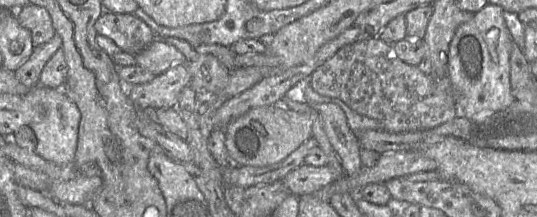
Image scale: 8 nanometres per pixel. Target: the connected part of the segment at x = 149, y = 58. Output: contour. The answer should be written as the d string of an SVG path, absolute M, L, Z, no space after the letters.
M154 39L147 48L136 55L135 65L158 76L180 62L185 62L185 57L175 46Z

